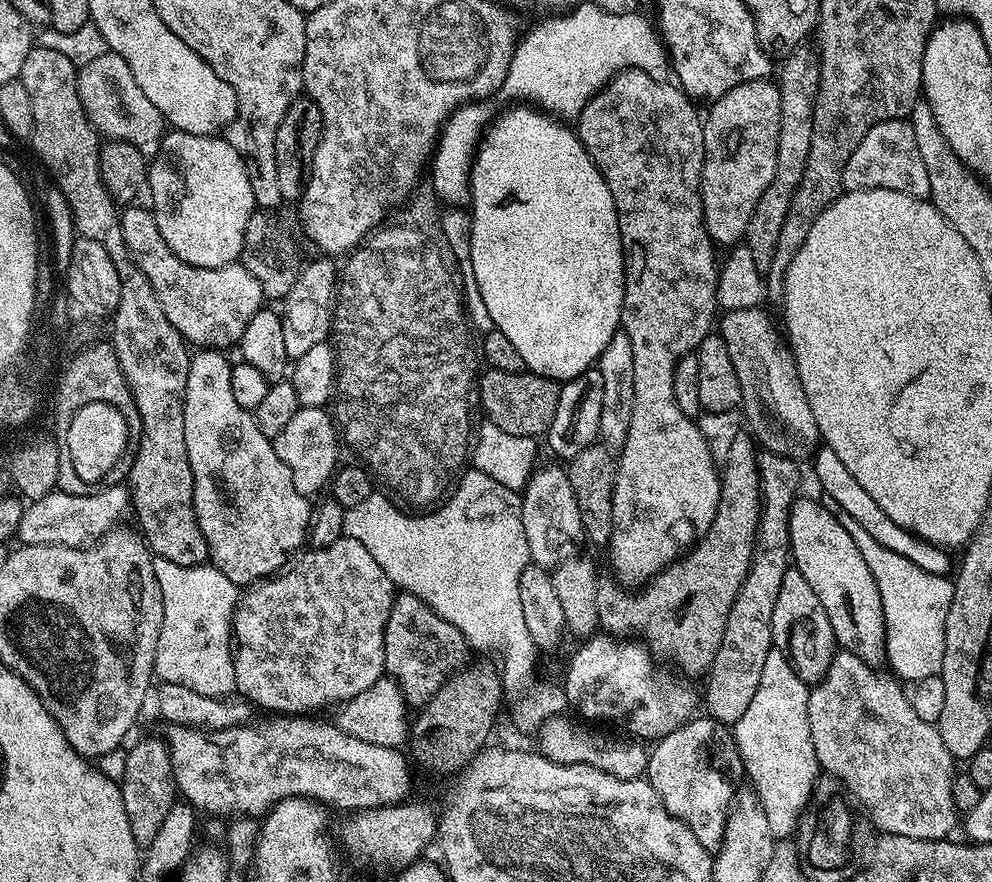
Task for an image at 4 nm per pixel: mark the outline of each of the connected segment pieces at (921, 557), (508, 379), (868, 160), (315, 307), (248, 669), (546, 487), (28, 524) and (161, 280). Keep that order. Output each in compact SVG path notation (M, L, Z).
M826 446L817 447L811 457L811 464L813 470L816 471L816 480L820 483L821 490L829 496L827 499L852 524L862 526L862 530L866 530L866 534L870 534L870 538L874 538L874 542L878 542L878 546L886 546L886 550L894 550L894 554L902 554L902 558L910 558L910 562L914 562L914 566L922 566L922 570L926 570L926 574L949 575L949 549L940 548L936 544L931 544L925 540L919 540L914 533L907 532L902 526L890 522L890 518L878 506L878 502L874 502L874 498L870 498L870 494L866 494L866 490L862 490L862 486L858 486L854 474L850 474L850 470L846 470L846 465L838 459L838 454L834 454L834 450L830 450Z
M488 368L478 380L478 404L484 407L487 423L506 430L506 434L543 437L550 422L554 422L554 410L558 410L560 384L540 376L536 372L507 372Z
M887 120L871 127L843 167L842 185L849 192L881 188L921 198L930 197L930 178L927 177L911 121Z
M335 259L312 260L299 269L297 280L282 300L282 338L286 342L289 361L295 362L313 346L325 343L332 330L332 310L338 283L338 264Z
M343 535L338 542L330 542L325 548L312 548L297 562L293 563L287 570L265 578L249 587L248 592L239 597L236 611L234 613L234 655L232 665L234 666L234 678L236 679L236 692L245 701L257 704L260 708L269 708L272 712L288 712L287 714L312 714L315 708L328 708L339 706L362 694L362 690L370 690L374 682L378 682L385 675L384 670L384 631L386 622L390 618L392 603L398 595L392 579L374 562L370 550L362 546L354 538Z
M559 463L556 464L537 467L520 496L522 530L526 530L526 546L531 563L538 568L553 567L552 536L579 537L584 531L582 514L578 514L578 498L574 498L574 486L570 486L567 471Z
M127 487L104 488L101 492L89 491L83 496L53 490L40 500L31 501L25 507L16 531L19 543L61 544L67 548L83 548L111 532L130 512L130 492Z
M125 207L120 213L122 238L138 270L142 270L146 278L150 278L150 286L154 286L154 294L158 294L158 302L162 302L162 310L166 310L166 318L170 318L170 322L180 331L180 335L189 345L197 344L195 346L197 349L228 350L231 344L232 347L239 345L242 333L250 323L250 318L254 318L254 314L258 314L258 310L266 304L262 287L259 286L257 279L239 262L217 268L190 266L182 262L182 258L178 258L178 254L174 254L174 250L166 246L166 238L158 234L155 215L147 207L144 207L145 209L136 207Z

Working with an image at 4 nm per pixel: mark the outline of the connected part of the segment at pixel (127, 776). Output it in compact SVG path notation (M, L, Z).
M156 736L140 740L124 756L124 773L118 776L122 802L126 806L126 818L130 818L130 834L134 834L137 848L143 850L154 842L158 829L170 814L170 806L178 803L176 779L167 743Z

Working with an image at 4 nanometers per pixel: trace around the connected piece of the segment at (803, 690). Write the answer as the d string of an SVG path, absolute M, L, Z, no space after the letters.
M772 647L766 654L766 662L762 665L762 678L758 682L758 690L754 694L746 714L738 718L734 725L736 749L740 752L740 760L744 763L744 772L752 778L751 787L762 802L762 810L766 812L766 822L770 822L770 834L777 840L787 840L793 834L808 799L812 796L812 787L816 784L816 775L822 769L814 754L814 738L810 738L810 718L808 717L809 685L804 685L802 677L796 673L797 665L781 649Z

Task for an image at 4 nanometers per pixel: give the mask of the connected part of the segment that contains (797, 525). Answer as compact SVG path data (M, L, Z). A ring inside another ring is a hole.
M797 498L792 504L791 563L800 571L802 578L810 582L814 594L818 594L823 619L827 627L828 624L832 627L839 647L868 664L883 665L886 660L886 630L882 598L878 594L874 574L870 574L870 566L866 566L866 558L862 558L862 550L854 546L854 538L850 538L848 533L849 525L827 503L824 504L804 498Z

